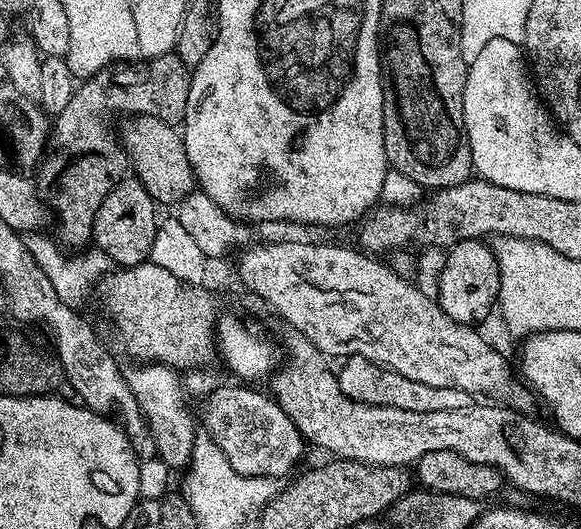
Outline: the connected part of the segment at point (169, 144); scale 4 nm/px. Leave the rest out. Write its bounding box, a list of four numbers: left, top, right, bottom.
[118,114,198,207]

